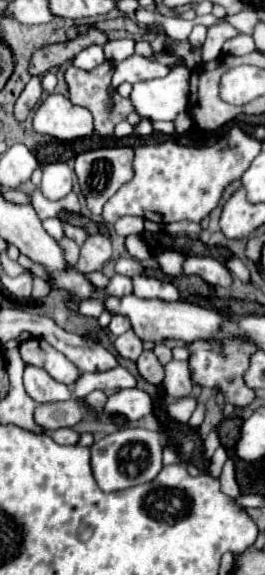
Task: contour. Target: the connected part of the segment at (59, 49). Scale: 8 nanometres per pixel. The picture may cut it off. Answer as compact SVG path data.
M91 27L87 33L81 33L79 37L67 41L67 43L53 43L47 45L39 51L33 53L31 57L31 75L43 75L53 67L59 67L67 61L71 61L81 49L89 47L89 45L105 45L105 35L101 31L97 31L95 27Z

